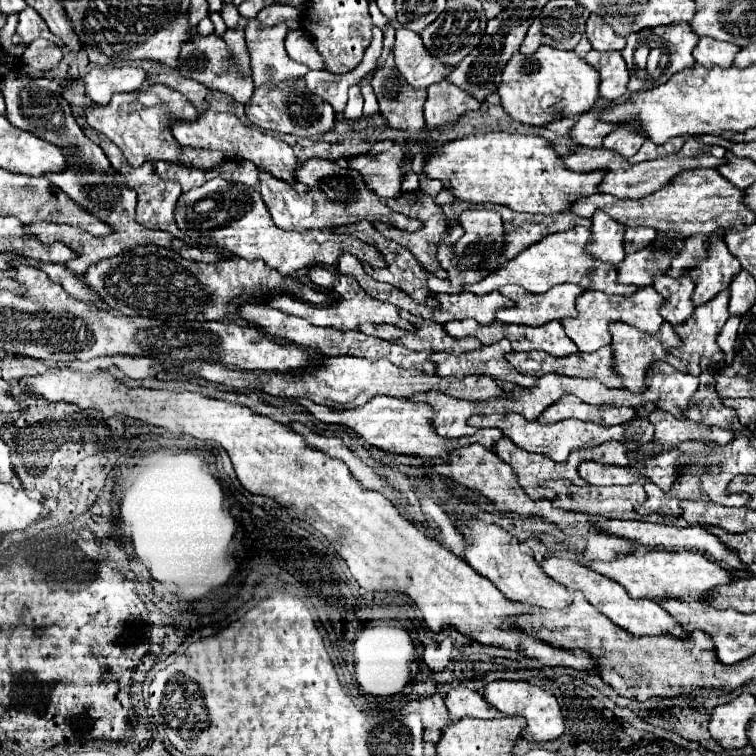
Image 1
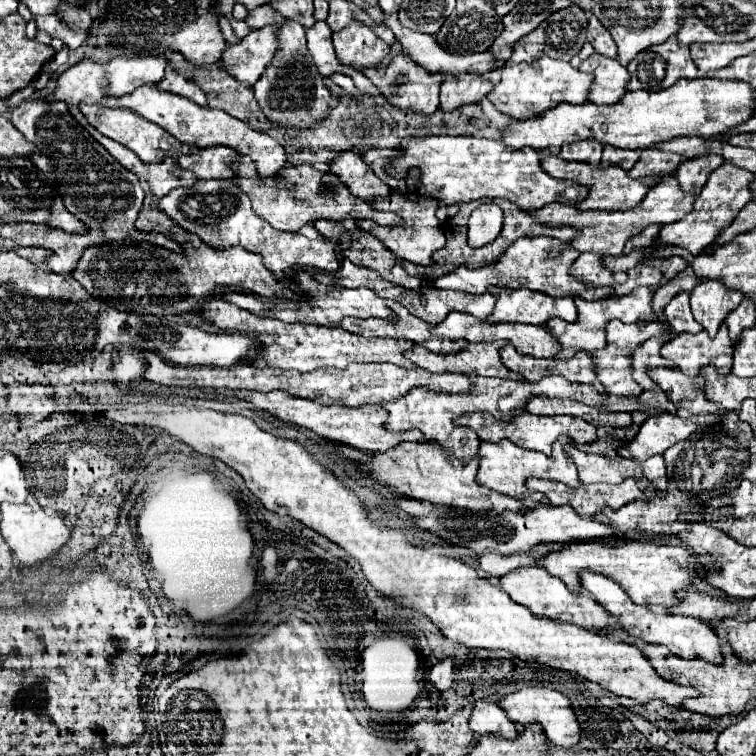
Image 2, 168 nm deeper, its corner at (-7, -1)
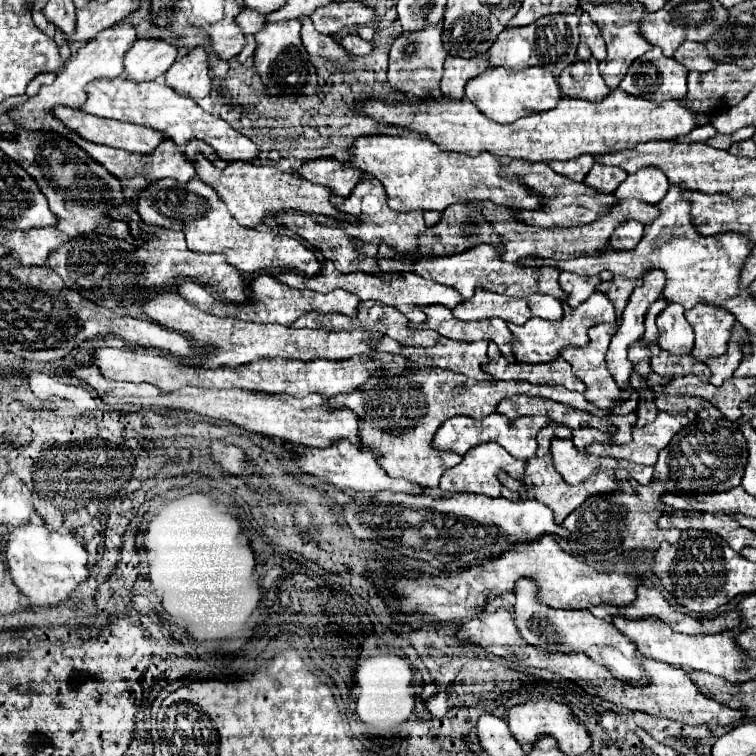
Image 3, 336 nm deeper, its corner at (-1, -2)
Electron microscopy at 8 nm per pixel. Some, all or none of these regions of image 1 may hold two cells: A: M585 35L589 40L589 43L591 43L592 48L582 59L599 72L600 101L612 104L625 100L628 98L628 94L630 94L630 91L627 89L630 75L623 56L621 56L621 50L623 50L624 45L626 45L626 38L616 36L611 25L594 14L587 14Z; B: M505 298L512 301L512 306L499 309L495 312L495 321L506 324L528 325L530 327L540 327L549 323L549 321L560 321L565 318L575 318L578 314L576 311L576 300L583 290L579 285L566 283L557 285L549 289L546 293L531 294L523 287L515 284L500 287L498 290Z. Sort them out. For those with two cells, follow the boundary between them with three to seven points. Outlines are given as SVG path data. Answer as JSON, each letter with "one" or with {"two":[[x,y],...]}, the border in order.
{"A":{"two":[[592,48],[599,51],[618,50],[620,52]]},"B":"one"}

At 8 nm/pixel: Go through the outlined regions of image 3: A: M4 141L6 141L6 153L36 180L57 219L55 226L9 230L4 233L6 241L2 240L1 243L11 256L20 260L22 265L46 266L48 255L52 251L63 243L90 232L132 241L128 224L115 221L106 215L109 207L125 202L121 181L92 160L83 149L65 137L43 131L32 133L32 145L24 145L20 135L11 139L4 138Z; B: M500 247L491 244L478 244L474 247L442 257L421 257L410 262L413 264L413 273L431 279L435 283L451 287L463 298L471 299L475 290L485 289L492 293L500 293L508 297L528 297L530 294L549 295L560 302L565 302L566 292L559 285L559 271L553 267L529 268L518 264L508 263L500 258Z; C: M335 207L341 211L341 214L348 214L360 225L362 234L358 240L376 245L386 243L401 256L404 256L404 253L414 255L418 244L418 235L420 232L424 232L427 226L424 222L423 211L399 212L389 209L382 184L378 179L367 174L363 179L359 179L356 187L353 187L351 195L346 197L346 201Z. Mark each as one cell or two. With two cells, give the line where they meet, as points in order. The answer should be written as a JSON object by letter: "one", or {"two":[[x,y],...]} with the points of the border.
{"A":"one","B":"one","C":"one"}

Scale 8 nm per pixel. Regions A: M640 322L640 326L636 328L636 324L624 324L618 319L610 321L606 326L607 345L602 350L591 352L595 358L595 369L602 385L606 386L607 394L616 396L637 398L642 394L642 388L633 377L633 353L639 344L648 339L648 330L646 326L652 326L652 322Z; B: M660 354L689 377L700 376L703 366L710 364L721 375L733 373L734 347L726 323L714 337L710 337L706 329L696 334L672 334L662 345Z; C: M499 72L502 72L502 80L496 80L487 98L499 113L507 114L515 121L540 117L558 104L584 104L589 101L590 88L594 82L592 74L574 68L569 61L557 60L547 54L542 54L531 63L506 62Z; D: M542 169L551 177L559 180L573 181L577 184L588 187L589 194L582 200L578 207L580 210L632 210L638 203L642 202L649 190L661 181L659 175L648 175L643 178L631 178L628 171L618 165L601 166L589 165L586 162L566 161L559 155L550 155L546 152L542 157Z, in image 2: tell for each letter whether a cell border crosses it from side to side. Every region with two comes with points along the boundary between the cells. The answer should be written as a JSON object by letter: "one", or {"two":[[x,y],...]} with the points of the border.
{"A":"one","B":"one","C":"one","D":"one"}

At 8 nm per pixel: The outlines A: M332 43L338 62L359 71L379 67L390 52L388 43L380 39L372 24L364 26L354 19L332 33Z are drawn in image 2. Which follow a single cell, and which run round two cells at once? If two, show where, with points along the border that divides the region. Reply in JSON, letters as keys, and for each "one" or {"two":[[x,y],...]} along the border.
{"A":"one"}

